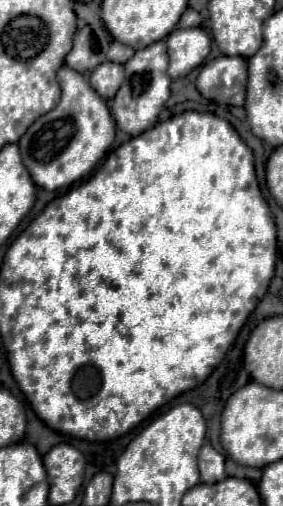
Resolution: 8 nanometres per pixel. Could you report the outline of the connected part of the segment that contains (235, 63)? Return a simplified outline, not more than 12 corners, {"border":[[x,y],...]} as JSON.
{"border":[[216,57],[196,89],[218,105],[246,101],[246,59]]}

